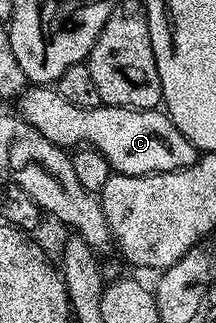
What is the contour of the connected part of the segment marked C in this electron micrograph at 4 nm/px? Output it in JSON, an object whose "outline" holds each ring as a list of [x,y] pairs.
{"outline":[[[29,86],[18,97],[19,115],[38,134],[50,138],[50,142],[60,145],[65,150],[75,149],[84,145],[96,149],[106,158],[113,173],[122,176],[149,176],[152,172],[173,172],[188,168],[198,159],[198,150],[174,126],[172,119],[160,110],[145,110],[142,108],[114,108],[101,106],[99,108],[83,108],[74,106],[74,102],[66,102],[66,98],[58,95],[52,86]]]}

